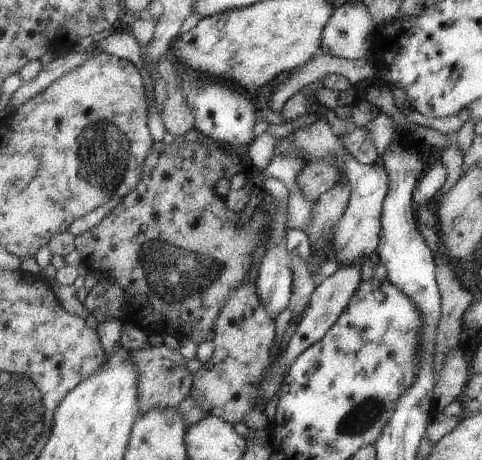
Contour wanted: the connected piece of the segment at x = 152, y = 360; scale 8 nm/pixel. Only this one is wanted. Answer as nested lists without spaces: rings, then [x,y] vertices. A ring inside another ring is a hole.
[[[164,344],[161,347],[150,345],[143,350],[129,350],[128,355],[138,374],[137,400],[140,414],[152,408],[177,408],[183,399],[191,395],[193,375],[186,368],[187,359],[178,349],[169,349]]]

